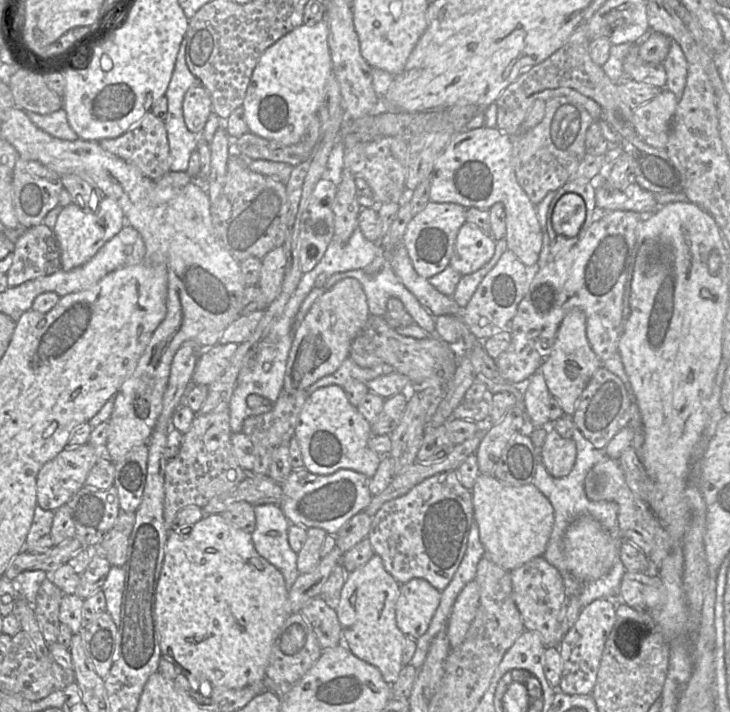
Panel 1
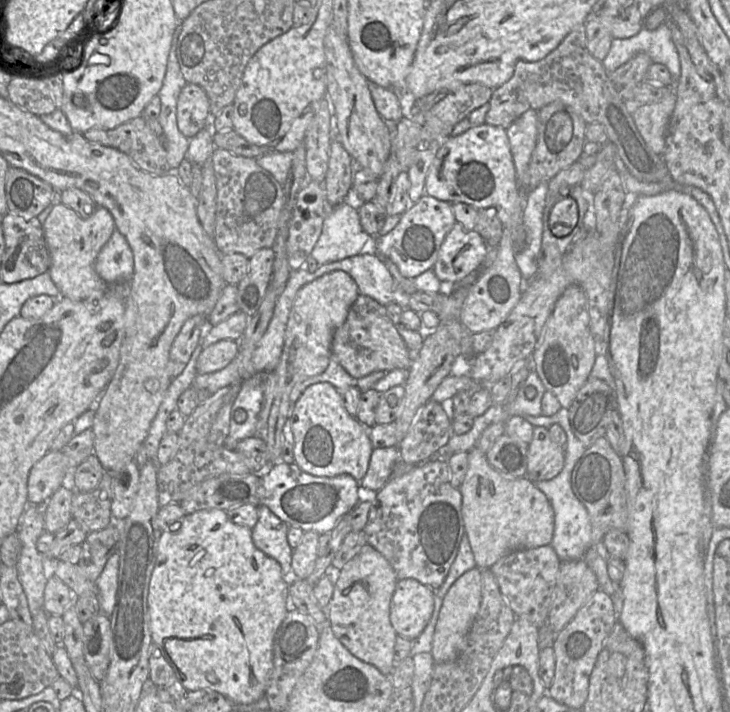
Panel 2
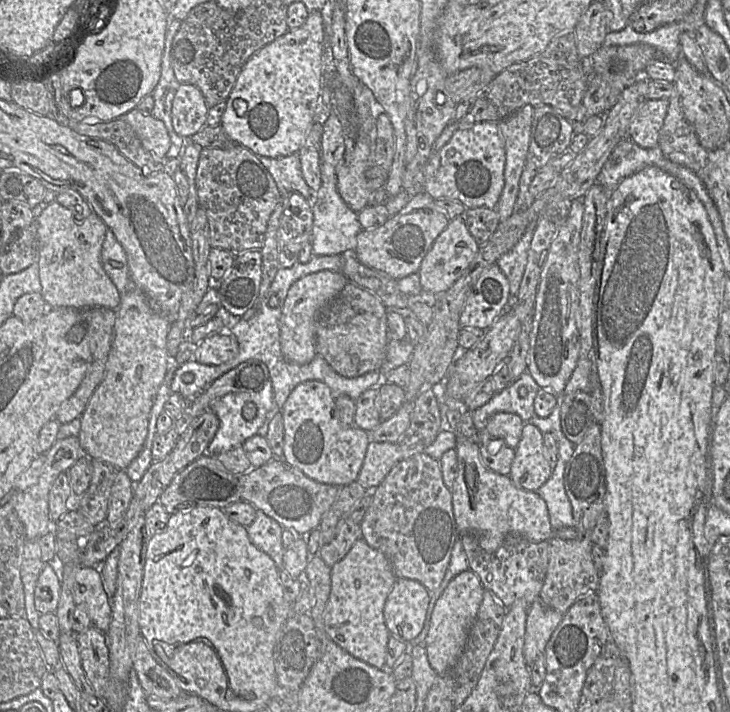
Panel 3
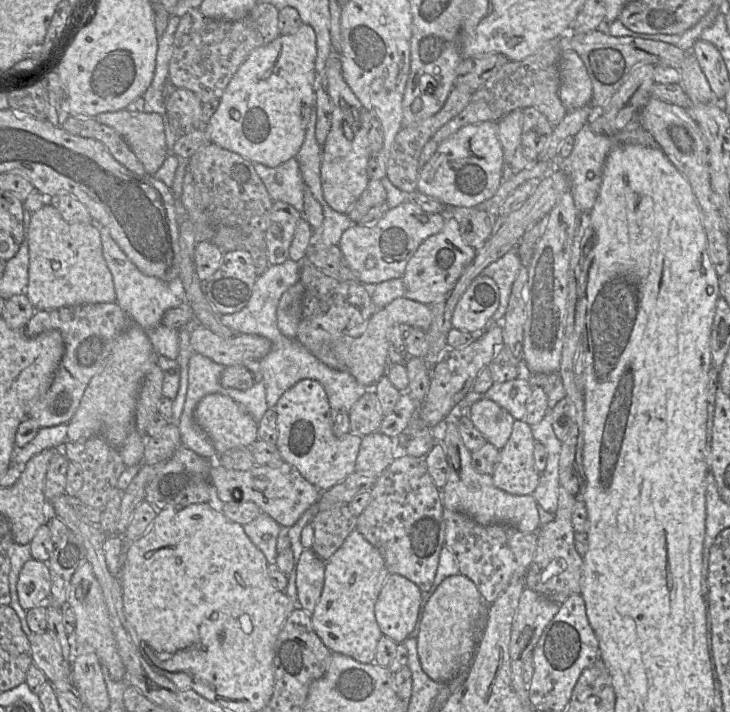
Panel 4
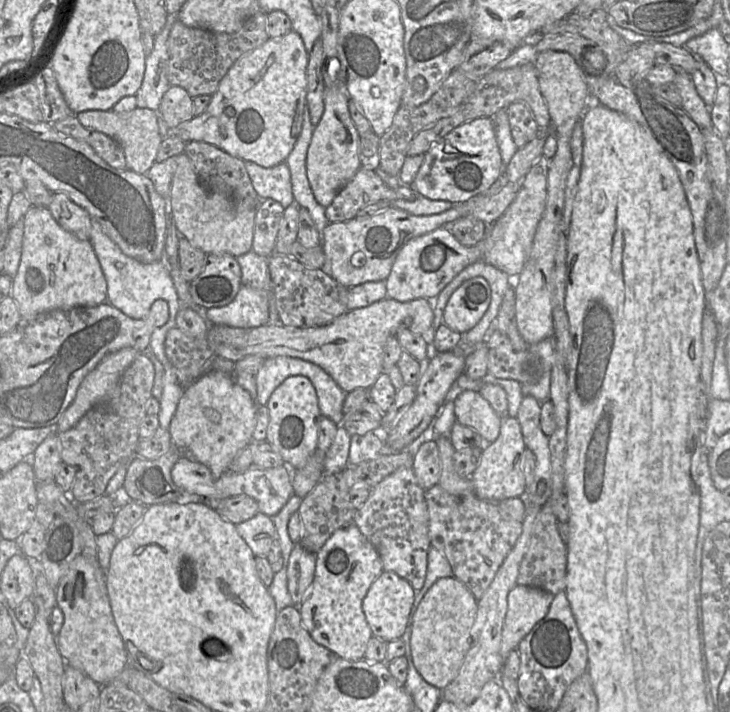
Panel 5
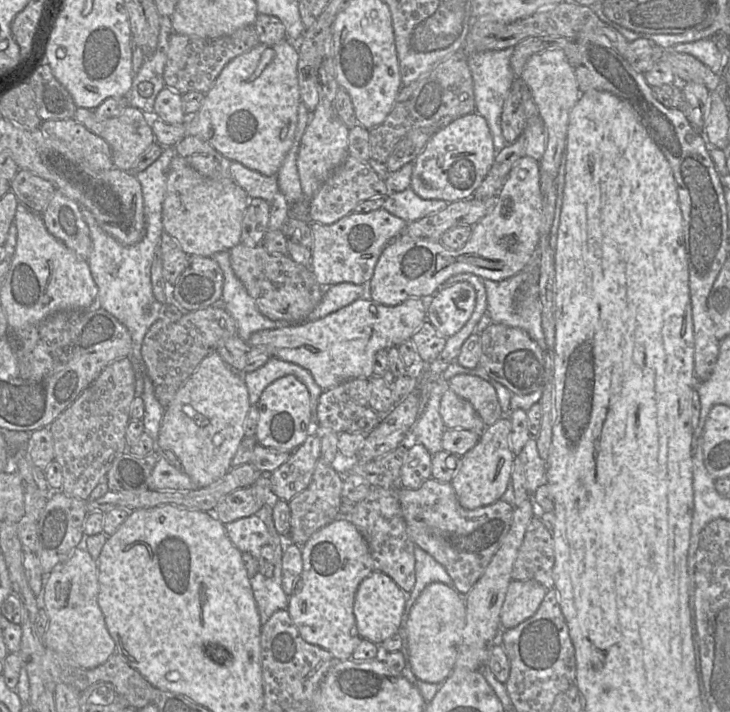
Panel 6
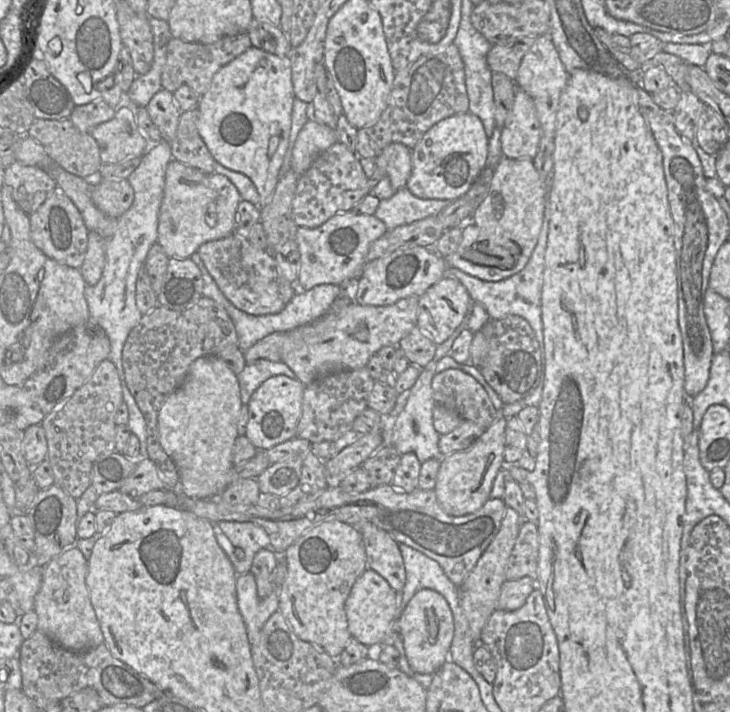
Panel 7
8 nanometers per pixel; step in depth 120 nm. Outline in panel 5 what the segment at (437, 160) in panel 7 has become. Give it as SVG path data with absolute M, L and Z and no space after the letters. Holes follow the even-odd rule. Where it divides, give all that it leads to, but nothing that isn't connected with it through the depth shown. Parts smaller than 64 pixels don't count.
M476 118L454 128L429 148L411 187L427 199L460 204L490 188L504 167L492 119Z

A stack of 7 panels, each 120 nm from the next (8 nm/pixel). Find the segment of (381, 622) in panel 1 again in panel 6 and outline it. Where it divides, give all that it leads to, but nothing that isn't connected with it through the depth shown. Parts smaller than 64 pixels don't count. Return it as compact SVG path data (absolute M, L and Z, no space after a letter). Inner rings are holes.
M338 518L315 532L301 548L303 570L296 590L289 596L287 610L306 642L329 651L336 661L349 660L362 641L353 610L356 592L360 583L375 571L368 543L351 521Z

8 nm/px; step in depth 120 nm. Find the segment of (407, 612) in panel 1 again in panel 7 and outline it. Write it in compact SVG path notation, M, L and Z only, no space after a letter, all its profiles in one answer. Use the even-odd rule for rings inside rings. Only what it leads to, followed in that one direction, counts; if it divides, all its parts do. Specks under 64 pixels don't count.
M367 568L354 583L345 602L349 632L366 646L381 644L392 623L399 619L398 595L385 578Z

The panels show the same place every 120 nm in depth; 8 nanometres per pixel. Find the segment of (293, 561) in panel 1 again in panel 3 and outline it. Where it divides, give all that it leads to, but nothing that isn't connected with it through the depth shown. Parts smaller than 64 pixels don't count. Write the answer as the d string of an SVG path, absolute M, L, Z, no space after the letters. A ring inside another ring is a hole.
M257 509L254 521L246 529L250 542L268 554L278 570L284 570L283 555L286 549L281 539L284 528L275 519Z

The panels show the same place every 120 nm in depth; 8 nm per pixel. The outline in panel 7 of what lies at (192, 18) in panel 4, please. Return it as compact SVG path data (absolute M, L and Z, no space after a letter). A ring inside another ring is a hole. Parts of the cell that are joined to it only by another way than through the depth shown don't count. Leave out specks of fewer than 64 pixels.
M247 32L226 36L212 44L186 42L172 37L167 45L166 61L161 74L162 89L173 93L182 85L187 85L202 96L208 90L217 71L250 47L252 44Z

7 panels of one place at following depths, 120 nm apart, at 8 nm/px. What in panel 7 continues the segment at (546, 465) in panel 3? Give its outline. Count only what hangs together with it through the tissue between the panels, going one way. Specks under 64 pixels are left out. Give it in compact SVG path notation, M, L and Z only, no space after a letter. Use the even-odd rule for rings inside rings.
M499 416L467 449L441 457L434 492L443 510L459 517L480 509L491 498L497 474L505 467L504 440L507 418Z

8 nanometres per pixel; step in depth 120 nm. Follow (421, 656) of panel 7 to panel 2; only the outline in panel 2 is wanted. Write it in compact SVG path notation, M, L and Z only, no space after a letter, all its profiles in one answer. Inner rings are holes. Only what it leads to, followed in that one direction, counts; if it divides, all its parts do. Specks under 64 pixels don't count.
M475 567L462 574L449 588L439 612L432 640L431 655L435 664L451 662L463 651L471 625L481 602L481 575Z

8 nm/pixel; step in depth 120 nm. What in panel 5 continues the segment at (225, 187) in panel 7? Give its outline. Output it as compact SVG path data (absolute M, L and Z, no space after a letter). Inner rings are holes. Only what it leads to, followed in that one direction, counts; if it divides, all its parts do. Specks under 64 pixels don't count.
M186 154L177 155L177 167L171 185L171 210L177 232L189 243L206 254L228 254L234 257L252 251L256 210L246 205L239 205L231 197L206 188L199 181L191 161Z

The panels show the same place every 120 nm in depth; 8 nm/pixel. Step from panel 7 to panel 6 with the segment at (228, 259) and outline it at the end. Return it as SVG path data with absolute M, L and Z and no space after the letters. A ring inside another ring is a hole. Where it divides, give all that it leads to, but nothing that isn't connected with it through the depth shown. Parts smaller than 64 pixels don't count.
M239 243L229 250L230 265L235 276L245 286L248 294L253 298L260 313L274 321L285 321L289 324L305 322L308 315L322 299L324 287L316 280L309 267L294 262L289 256L271 255L261 245L248 247Z

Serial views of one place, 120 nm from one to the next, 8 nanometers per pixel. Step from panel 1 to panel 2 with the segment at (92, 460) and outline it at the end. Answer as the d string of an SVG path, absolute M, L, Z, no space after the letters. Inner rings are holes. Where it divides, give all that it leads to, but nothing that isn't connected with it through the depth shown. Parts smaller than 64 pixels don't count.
M50 450L29 472L28 503L44 506L58 488L69 483L70 474L77 465L64 453Z

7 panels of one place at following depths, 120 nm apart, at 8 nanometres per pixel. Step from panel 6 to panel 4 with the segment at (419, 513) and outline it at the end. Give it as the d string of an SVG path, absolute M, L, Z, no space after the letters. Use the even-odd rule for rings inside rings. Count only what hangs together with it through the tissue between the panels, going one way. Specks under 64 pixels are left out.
M444 508L445 545L454 554L459 573L477 587L483 600L491 604L514 581L524 579L537 547L536 533L526 533L510 525L481 525L469 516Z

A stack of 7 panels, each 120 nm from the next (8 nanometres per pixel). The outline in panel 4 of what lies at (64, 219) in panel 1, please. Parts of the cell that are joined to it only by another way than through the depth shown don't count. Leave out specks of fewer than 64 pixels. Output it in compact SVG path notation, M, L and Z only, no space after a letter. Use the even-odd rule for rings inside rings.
M45 204L31 214L27 241L29 281L25 295L35 310L115 302L116 295L113 278L103 257L100 228L96 223L70 224L63 219L56 208L50 204Z

